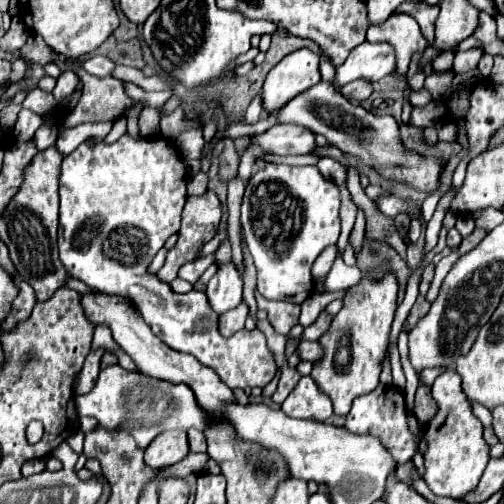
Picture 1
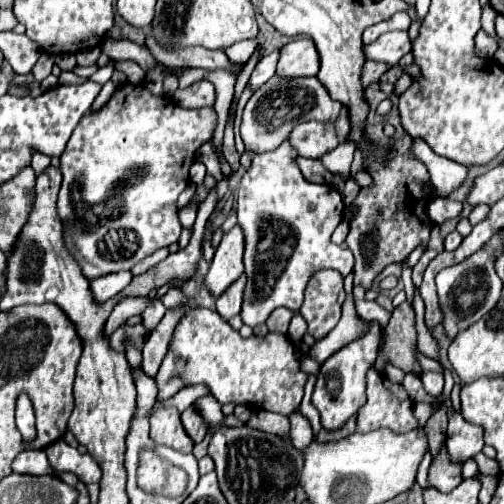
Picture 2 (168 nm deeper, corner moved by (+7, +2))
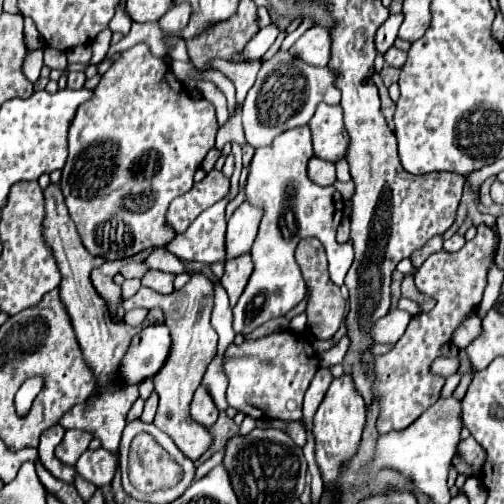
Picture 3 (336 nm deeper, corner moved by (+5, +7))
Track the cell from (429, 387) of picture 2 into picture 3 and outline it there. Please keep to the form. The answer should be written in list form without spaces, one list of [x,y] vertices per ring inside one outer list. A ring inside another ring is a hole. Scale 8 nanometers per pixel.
[[[451,356],[451,358],[439,358],[439,360],[435,360],[435,364],[433,364],[433,372],[435,374],[441,374],[441,376],[451,376],[451,374],[455,374],[457,370],[459,370],[459,364],[461,364],[461,360],[459,360],[459,356]]]

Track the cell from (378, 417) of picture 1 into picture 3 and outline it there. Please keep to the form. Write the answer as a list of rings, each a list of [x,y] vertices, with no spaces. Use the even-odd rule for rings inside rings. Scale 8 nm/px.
[[[481,224],[477,228],[477,236],[467,242],[459,252],[435,252],[415,272],[415,286],[419,288],[419,292],[435,298],[437,304],[431,312],[413,318],[395,348],[385,356],[377,356],[375,360],[375,394],[377,398],[381,398],[381,414],[377,428],[381,434],[405,430],[431,404],[439,400],[445,378],[433,374],[431,364],[435,358],[441,356],[441,348],[451,342],[451,336],[461,326],[461,322],[479,306],[483,288],[487,284],[487,270],[491,264],[493,246],[493,230]]]

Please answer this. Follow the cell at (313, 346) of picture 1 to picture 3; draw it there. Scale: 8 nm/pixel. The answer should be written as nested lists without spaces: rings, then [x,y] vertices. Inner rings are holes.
[[[391,310],[387,316],[383,316],[383,320],[375,322],[375,328],[373,328],[375,342],[379,342],[379,344],[397,342],[403,336],[409,320],[411,320],[411,314],[409,312]]]

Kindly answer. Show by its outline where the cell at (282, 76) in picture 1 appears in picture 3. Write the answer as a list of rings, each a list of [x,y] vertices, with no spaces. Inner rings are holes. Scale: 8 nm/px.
[[[327,26],[309,28],[289,50],[291,54],[315,66],[327,66],[331,58],[331,32]]]

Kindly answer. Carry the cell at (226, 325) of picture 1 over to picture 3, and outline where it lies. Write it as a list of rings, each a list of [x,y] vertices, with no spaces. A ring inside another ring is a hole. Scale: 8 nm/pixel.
[[[249,252],[225,262],[225,274],[221,278],[221,284],[229,294],[231,306],[235,306],[239,296],[243,294],[243,288],[247,286],[251,272],[253,272],[253,260],[251,260]]]

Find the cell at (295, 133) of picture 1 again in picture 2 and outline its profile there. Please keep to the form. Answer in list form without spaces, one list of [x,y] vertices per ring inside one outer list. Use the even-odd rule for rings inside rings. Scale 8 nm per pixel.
[[[317,121],[297,125],[289,133],[287,141],[295,147],[295,151],[301,157],[311,157],[311,159],[319,159],[323,153],[335,149],[339,143],[335,135],[335,127]]]

